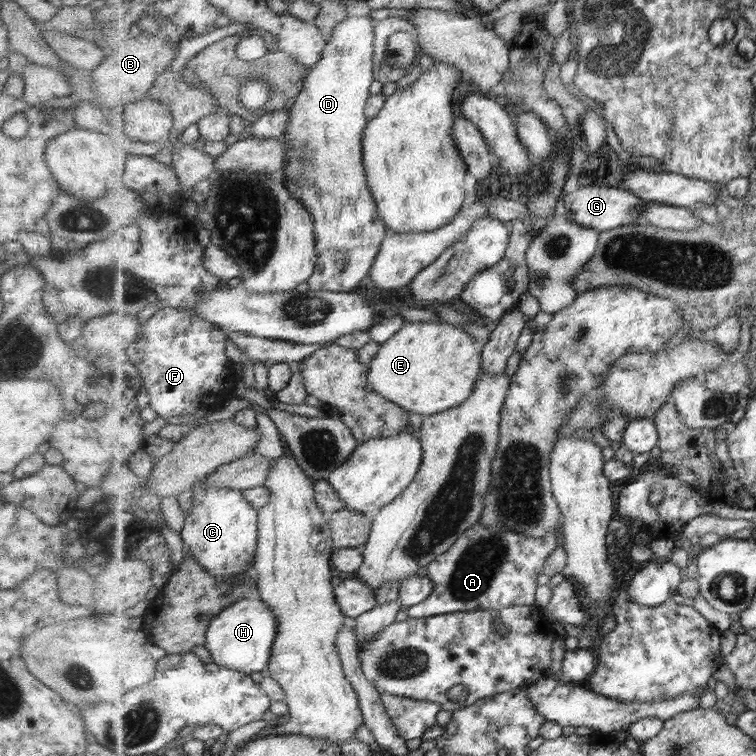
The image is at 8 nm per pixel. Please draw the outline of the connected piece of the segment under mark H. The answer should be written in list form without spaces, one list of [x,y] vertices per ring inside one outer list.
[[[257,594],[225,608],[209,626],[207,644],[215,664],[244,673],[263,672],[272,659],[272,648],[277,638],[279,622],[275,612]]]

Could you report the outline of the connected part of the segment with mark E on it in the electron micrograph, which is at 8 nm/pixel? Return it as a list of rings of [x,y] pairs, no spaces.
[[[445,321],[442,322],[406,322],[405,326],[382,344],[381,350],[373,362],[369,362],[367,379],[377,393],[387,400],[403,407],[409,412],[420,415],[434,415],[465,402],[475,390],[475,382],[483,376],[482,349],[465,328]]]

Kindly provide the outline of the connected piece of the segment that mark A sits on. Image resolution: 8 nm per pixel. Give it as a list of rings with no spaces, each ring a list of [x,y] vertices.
[[[478,523],[465,531],[454,547],[427,565],[427,576],[433,579],[435,590],[425,602],[408,608],[409,617],[535,605],[537,578],[543,574],[547,556],[557,547],[559,538],[554,533],[547,533],[545,538],[532,538],[517,531],[493,531]]]

